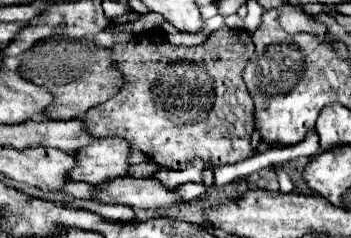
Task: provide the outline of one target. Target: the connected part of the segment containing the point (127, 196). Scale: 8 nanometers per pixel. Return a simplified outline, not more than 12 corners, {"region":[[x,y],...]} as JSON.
{"region":[[131,177],[97,185],[93,199],[141,209],[183,203],[159,181]]}

